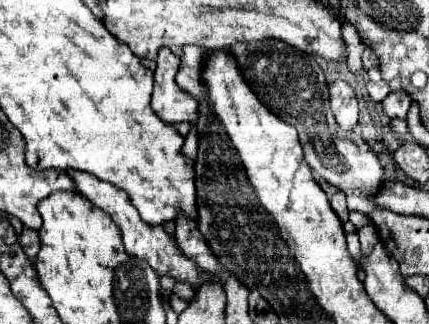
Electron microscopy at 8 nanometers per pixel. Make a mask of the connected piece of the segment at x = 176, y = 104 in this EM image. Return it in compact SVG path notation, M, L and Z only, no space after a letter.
M162 48L156 58L154 72L154 94L152 94L152 110L166 124L180 124L198 120L198 102L178 88L174 76L180 66L180 58L174 56L168 48Z

